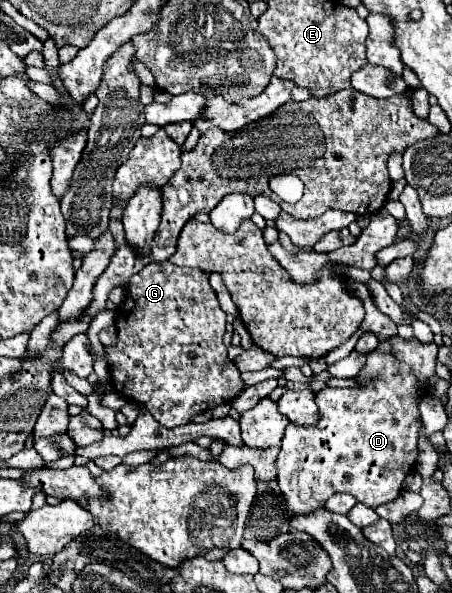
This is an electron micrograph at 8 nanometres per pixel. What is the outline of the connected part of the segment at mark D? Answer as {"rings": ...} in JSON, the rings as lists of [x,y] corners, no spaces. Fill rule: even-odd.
{"rings":[[[392,337],[380,343],[376,351],[366,355],[368,363],[358,377],[358,381],[366,385],[364,389],[326,387],[316,393],[316,403],[320,409],[318,423],[310,427],[288,425],[282,439],[282,451],[278,455],[278,485],[288,503],[290,517],[312,513],[336,493],[350,493],[372,509],[394,501],[402,493],[404,477],[416,465],[418,457],[418,403],[426,395],[428,379],[434,377],[436,353],[436,343],[424,345],[418,339],[406,341],[402,337]]]}

